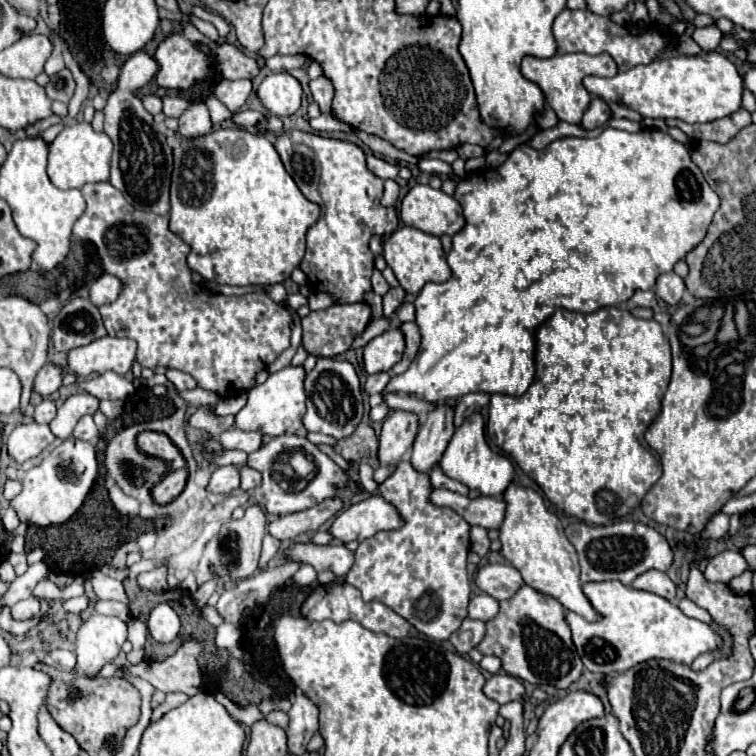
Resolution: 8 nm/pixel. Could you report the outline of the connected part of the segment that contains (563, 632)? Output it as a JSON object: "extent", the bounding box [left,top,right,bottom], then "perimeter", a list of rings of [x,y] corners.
{"extent":[476,585,584,689],"perimeter":[[[524,585],[512,599],[500,601],[500,611],[486,623],[486,635],[476,649],[482,655],[496,655],[508,675],[532,685],[554,685],[556,689],[568,689],[584,671],[566,623],[566,609],[556,599],[536,593],[528,585]]]}

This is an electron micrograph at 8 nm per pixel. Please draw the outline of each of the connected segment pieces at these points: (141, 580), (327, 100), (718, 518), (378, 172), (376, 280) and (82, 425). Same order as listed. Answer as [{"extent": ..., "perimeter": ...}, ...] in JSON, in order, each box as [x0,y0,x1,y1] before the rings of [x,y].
[{"extent":[136,567,166,593],"perimeter":[[[156,567],[154,571],[148,571],[148,573],[140,573],[136,577],[138,585],[142,589],[148,589],[148,591],[154,591],[154,593],[162,593],[166,589],[166,569],[164,567]]]},{"extent":[310,77,334,115],"perimeter":[[[318,77],[318,79],[310,79],[310,91],[314,101],[318,103],[322,115],[330,113],[330,105],[332,105],[332,97],[334,97],[334,89],[332,83],[326,77]]]},{"extent":[702,513,728,539],"perimeter":[[[718,513],[718,515],[714,515],[714,519],[706,525],[706,529],[702,531],[702,537],[716,537],[716,539],[720,539],[720,537],[724,537],[726,533],[728,533],[728,515],[724,515],[724,513]]]},{"extent":[366,153,398,179],"perimeter":[[[368,153],[366,161],[368,161],[368,169],[376,177],[380,177],[380,179],[396,179],[398,177],[398,167],[394,163],[390,163],[390,161],[382,159],[382,157],[376,157],[372,153]]]},{"extent":[372,271,390,295],"perimeter":[[[374,271],[374,275],[372,275],[372,289],[374,289],[374,293],[378,293],[378,295],[386,295],[388,289],[390,289],[390,285],[386,283],[386,279],[382,277],[380,271]]]},{"extent":[74,415,98,443],"perimeter":[[[84,415],[84,417],[78,421],[78,425],[76,425],[76,429],[74,429],[74,437],[76,437],[76,439],[90,441],[90,443],[98,443],[98,429],[96,429],[96,425],[94,425],[94,421],[92,421],[92,415]]]}]

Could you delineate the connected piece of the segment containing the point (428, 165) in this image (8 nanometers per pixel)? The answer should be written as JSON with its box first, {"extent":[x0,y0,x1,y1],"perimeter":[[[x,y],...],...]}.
{"extent":[418,159,452,177],"perimeter":[[[420,159],[418,169],[430,175],[448,175],[452,177],[452,167],[440,159]]]}

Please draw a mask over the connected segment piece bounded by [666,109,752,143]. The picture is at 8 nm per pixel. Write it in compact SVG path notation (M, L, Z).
M738 109L732 115L726 115L722 119L710 121L710 123L684 123L684 121L676 121L676 119L668 119L666 121L672 127L680 127L692 141L702 141L702 139L710 139L716 143L728 143L744 125L750 125L750 113L746 109Z

